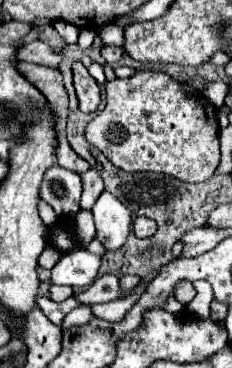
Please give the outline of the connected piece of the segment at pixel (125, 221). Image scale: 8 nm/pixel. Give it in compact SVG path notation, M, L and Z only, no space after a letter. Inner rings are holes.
M102 192L92 206L92 214L96 222L96 236L104 242L108 250L118 250L130 234L130 210L126 210L126 206L110 192Z

